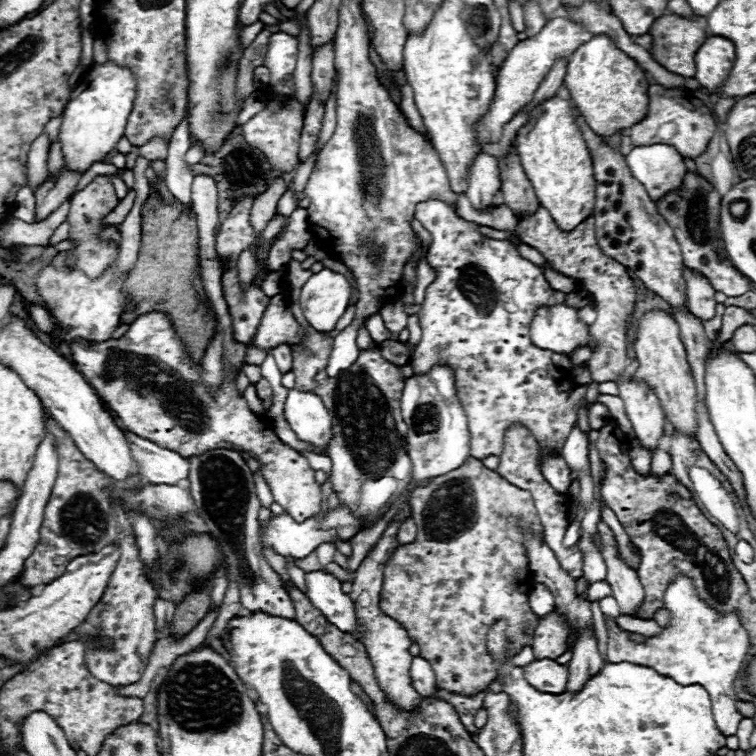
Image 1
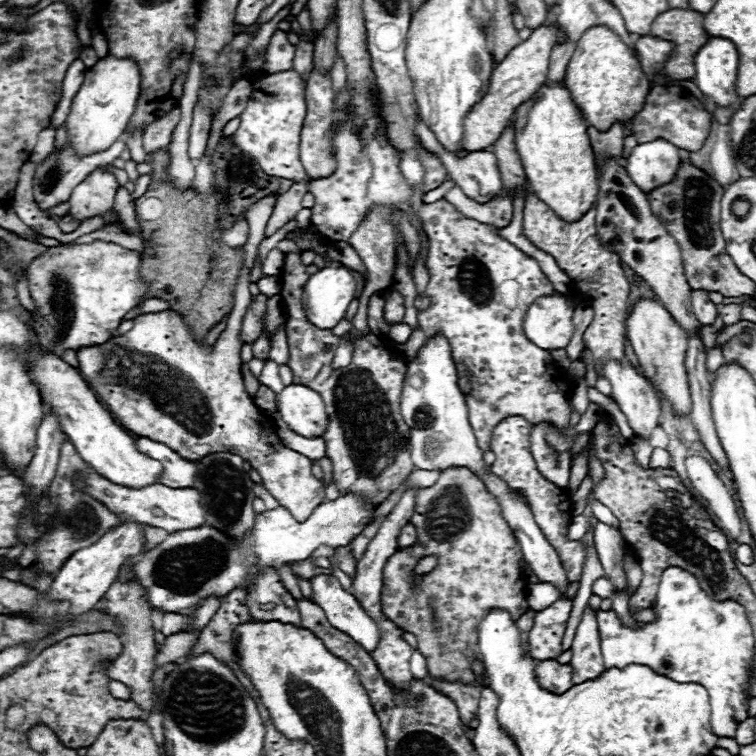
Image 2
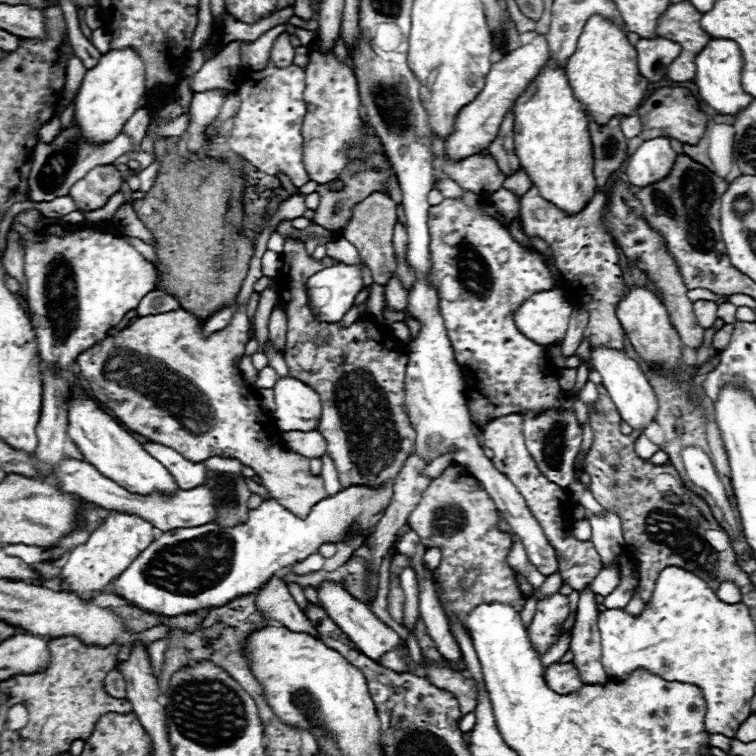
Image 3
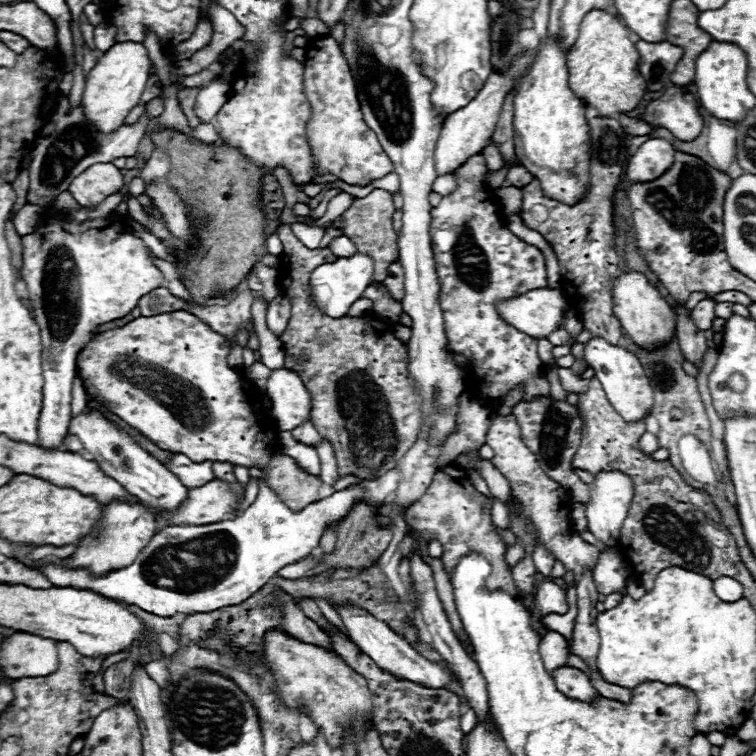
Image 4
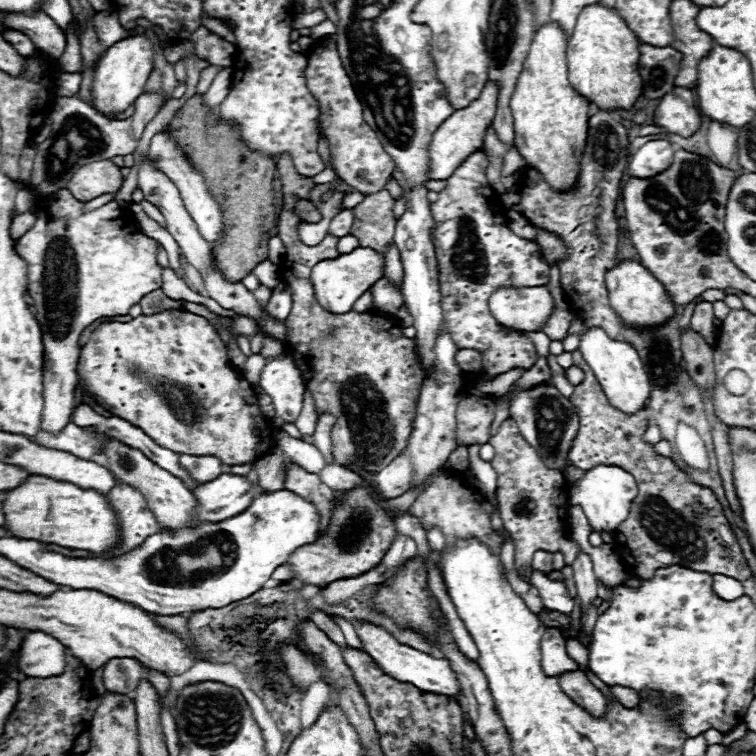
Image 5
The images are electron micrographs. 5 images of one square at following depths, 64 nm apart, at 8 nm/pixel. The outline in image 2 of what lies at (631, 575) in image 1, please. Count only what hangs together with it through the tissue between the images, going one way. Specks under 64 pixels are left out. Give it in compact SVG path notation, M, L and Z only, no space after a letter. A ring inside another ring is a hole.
M596 522L594 526L594 546L600 558L604 572L614 582L614 588L624 588L626 574L622 570L622 556L624 556L624 538L618 528Z

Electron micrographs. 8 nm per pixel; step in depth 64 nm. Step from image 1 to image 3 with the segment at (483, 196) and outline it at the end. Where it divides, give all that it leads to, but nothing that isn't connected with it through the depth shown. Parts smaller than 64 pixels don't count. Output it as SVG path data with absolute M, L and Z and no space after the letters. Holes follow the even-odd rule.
M434 138L434 144L432 144L432 152L434 156L438 158L436 164L438 168L444 172L444 176L456 180L462 188L466 190L472 190L476 194L480 192L496 192L498 188L502 188L502 182L504 182L504 174L500 172L496 160L486 154L474 154L466 160L460 160L460 162L442 162L442 144L440 144L440 138Z

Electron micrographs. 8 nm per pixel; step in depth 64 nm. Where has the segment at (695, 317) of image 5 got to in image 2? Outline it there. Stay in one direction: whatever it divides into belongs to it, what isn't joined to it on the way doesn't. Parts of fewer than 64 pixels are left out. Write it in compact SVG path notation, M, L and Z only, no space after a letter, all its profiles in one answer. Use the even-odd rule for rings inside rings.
M692 290L692 312L702 326L714 324L718 316L718 308L714 302L708 300L706 290Z

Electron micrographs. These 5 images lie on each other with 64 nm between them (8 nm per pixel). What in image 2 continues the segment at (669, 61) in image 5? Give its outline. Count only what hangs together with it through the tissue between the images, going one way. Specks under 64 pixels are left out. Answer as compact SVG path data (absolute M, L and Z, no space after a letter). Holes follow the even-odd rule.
M642 36L636 40L634 48L638 52L640 64L652 66L652 64L660 64L664 60L664 56L668 52L668 42L652 38L652 36Z

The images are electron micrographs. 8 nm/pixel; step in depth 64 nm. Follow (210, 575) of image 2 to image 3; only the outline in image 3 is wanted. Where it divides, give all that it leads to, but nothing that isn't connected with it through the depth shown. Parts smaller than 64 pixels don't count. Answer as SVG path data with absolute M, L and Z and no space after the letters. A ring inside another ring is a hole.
M394 482L378 488L344 488L314 504L306 518L294 516L270 498L262 500L258 508L248 512L248 520L234 528L222 528L214 522L202 528L174 528L174 532L164 532L160 538L152 540L152 544L142 550L118 578L106 584L104 590L126 598L146 612L162 616L220 608L234 598L252 594L280 570L308 558L322 542L342 542L354 520L360 520L362 528L374 528L384 508L390 504L392 484Z

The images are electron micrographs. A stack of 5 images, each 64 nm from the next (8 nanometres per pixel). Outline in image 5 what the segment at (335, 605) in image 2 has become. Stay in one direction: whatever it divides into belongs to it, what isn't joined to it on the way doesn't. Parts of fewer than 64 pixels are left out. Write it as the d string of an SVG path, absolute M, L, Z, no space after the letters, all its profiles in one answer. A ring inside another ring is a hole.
M354 624L354 628L356 628L360 640L364 642L364 650L392 678L396 678L400 682L410 682L424 692L438 692L438 694L446 694L446 696L454 696L454 698L462 696L462 688L456 678L456 672L450 668L450 662L446 658L434 658L430 654L404 646L396 638L392 638L384 628L376 628L372 624Z

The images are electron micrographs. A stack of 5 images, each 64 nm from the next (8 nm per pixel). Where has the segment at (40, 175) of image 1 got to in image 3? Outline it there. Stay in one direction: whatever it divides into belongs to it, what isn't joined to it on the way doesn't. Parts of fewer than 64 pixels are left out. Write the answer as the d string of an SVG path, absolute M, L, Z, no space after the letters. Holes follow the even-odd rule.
M52 118L46 126L42 126L42 128L40 128L38 138L40 138L42 142L52 142L52 140L54 140L54 136L58 134L58 130L60 130L60 120L58 120L58 118Z

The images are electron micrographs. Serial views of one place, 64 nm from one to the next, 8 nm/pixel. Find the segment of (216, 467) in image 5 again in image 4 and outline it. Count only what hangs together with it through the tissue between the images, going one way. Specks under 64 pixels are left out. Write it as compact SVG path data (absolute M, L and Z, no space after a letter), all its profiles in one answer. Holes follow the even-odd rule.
M174 454L168 468L170 468L170 472L174 472L182 480L182 484L186 488L196 488L196 486L202 486L202 484L214 480L214 470L212 470L210 460L192 462L184 454Z

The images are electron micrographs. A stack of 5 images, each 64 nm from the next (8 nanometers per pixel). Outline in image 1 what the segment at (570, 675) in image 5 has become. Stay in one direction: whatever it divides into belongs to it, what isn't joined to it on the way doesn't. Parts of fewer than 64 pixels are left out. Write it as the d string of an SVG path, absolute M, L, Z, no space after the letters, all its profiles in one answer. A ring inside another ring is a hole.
M534 660L526 666L526 680L540 692L562 694L568 682L568 666L554 660Z

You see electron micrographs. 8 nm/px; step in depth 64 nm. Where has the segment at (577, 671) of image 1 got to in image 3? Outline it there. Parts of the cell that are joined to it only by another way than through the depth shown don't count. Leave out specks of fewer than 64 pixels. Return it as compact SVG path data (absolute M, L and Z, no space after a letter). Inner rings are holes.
M586 586L580 590L576 624L572 628L570 652L574 654L574 664L584 682L606 684L606 672L600 662L600 632L598 632L598 604L594 592Z

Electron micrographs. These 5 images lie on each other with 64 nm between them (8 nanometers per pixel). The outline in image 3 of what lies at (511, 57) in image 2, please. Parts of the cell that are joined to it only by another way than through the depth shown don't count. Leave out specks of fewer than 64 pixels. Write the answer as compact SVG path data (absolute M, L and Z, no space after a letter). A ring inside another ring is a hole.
M536 36L532 44L512 50L508 56L504 56L500 62L496 62L490 68L490 72L486 76L484 90L466 108L462 108L458 112L458 116L454 118L454 132L446 140L442 140L444 142L444 154L448 160L452 160L452 162L464 160L466 156L480 154L482 150L486 150L492 144L492 140L498 134L498 128L500 128L504 114L512 108L512 104L524 92L524 88L536 78L536 74L540 72L540 68L546 62L546 58L548 58L546 38Z

